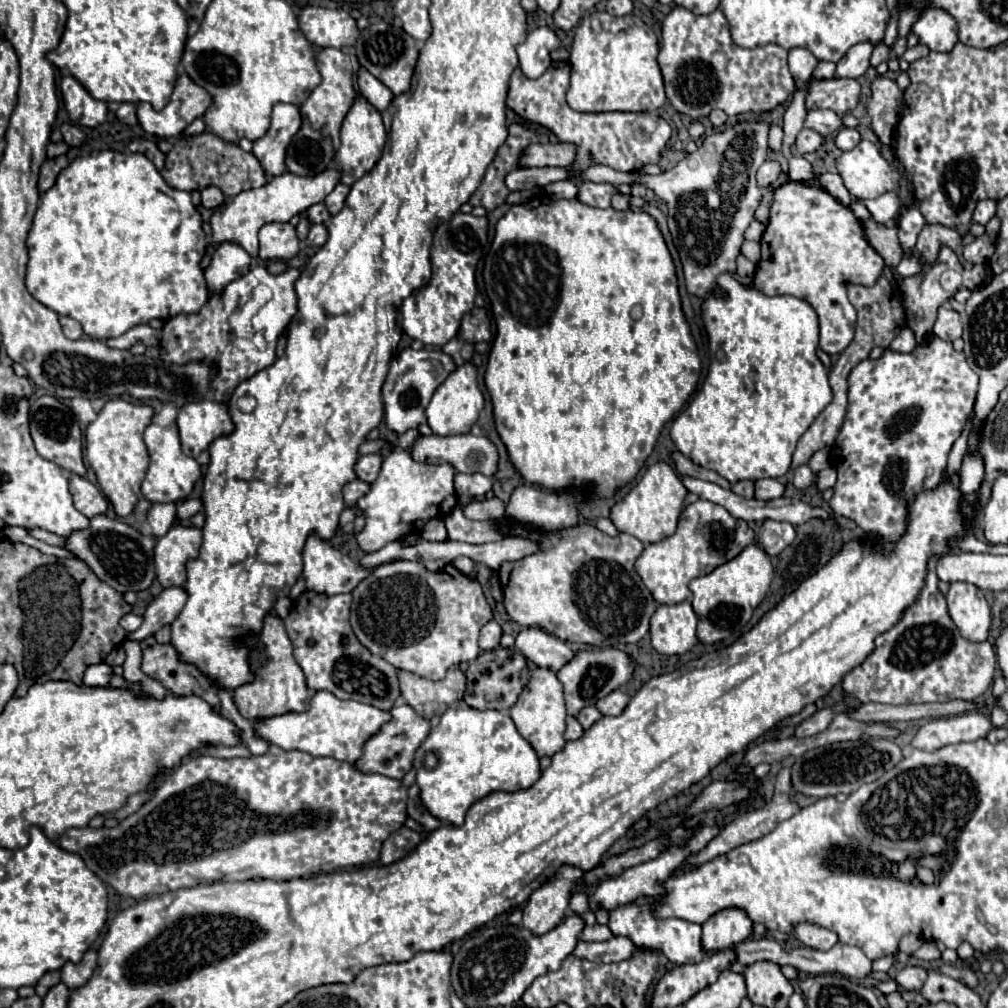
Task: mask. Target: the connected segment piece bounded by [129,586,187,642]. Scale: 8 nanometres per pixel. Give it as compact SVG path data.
M173 586L173 588L165 588L149 606L145 612L145 620L143 624L129 634L131 640L145 640L147 636L153 636L159 628L163 628L165 624L171 624L179 612L183 610L187 600L187 592L183 586Z

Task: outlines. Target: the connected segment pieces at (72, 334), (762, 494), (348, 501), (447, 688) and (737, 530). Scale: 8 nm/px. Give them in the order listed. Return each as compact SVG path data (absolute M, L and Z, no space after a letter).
M59 316L59 322L61 322L61 328L63 328L63 332L65 332L67 338L77 340L77 338L83 336L83 328L81 328L81 324L77 320L73 320L69 316Z
M763 478L755 480L755 498L757 500L773 500L781 498L785 492L785 486L775 478Z
M353 480L349 484L343 486L343 498L345 498L345 508L355 508L357 506L357 500L361 496L361 490L357 488L369 488L369 484L361 482L361 480Z
M449 668L449 674L439 680L427 680L405 670L399 670L401 696L417 714L431 718L443 714L451 704L459 702L465 692L465 674L459 668Z
M697 500L685 506L671 538L645 546L643 554L635 562L635 570L659 604L677 604L691 598L689 582L693 578L705 576L717 566L733 560L753 542L755 534L745 520L733 518L723 506Z

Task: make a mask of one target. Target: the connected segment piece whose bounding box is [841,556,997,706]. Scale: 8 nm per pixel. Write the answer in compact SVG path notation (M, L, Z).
M932 556L928 564L928 573L925 580L925 588L919 596L919 600L903 614L903 618L885 634L877 636L875 640L875 652L867 656L867 660L859 666L855 666L841 684L843 696L855 698L861 704L867 702L879 702L879 704L921 704L921 702L949 702L949 700L975 700L979 698L993 682L993 672L995 672L995 650L991 642L969 642L967 638L961 636L957 626L953 624L945 596L937 588L936 565L937 556Z

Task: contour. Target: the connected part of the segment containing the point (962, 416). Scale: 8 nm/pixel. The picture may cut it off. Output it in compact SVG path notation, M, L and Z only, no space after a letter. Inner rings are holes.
M931 336L929 340L921 342L915 346L913 352L909 354L901 354L901 352L893 352L889 348L885 348L883 356L877 358L877 360L863 360L861 364L857 364L851 372L849 372L849 392L847 392L847 398L849 398L849 404L847 404L847 414L845 414L845 422L839 430L839 436L835 440L835 446L833 446L833 458L835 458L835 468L839 472L839 478L837 478L837 484L833 486L833 498L829 500L829 506L833 512L845 516L845 518L851 518L853 522L857 522L865 534L871 538L871 540L877 540L885 546L885 550L891 550L891 544L895 540L901 538L901 534L905 532L905 524L907 524L907 504L925 488L933 488L939 484L945 468L947 468L947 456L949 456L949 450L953 446L953 442L959 438L965 422L967 422L967 414L971 412L973 408L973 402L975 402L975 394L977 394L977 374L969 368L963 352L957 352L949 342L937 338L937 336Z

